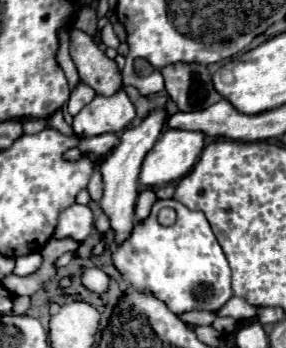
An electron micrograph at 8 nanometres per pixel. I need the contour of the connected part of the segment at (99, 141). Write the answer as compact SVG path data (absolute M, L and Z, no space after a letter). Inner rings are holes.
M101 133L95 137L81 137L79 143L69 149L63 157L67 161L79 161L81 157L93 157L93 159L101 159L105 157L117 143L117 137L113 133Z

